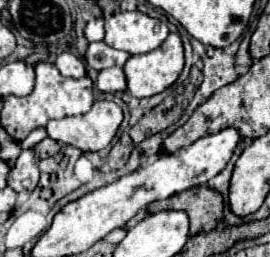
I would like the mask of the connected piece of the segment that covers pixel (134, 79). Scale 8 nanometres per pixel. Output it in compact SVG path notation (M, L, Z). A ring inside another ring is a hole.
M169 34L153 52L131 56L123 70L131 96L149 98L163 92L183 70L183 42L179 34Z

